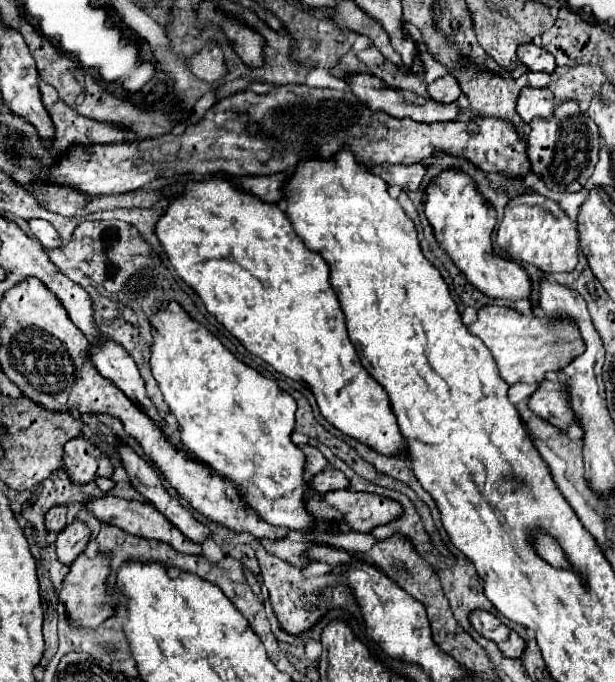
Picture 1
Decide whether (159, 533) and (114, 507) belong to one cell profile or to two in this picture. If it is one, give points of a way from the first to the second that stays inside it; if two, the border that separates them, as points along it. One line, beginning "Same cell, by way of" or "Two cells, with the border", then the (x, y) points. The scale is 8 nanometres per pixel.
Same cell, by way of (139, 519)

